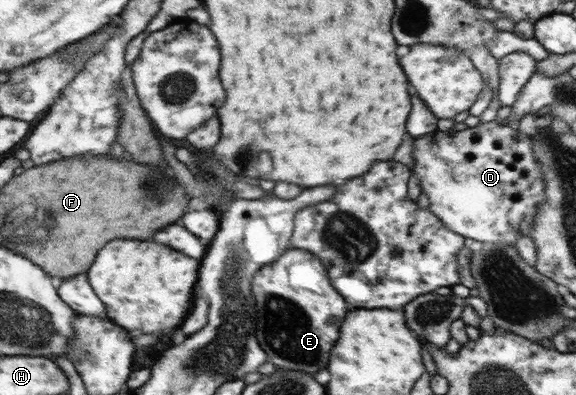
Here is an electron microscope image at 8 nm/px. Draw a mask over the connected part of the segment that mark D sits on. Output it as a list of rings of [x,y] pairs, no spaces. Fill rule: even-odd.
[[[494,120],[466,127],[451,136],[447,131],[438,130],[422,134],[414,140],[411,153],[415,162],[413,174],[420,181],[421,193],[428,197],[428,208],[451,232],[470,240],[506,246],[514,246],[520,234],[530,237],[536,211],[546,196],[543,169],[536,160],[530,136],[520,136],[517,129]]]

